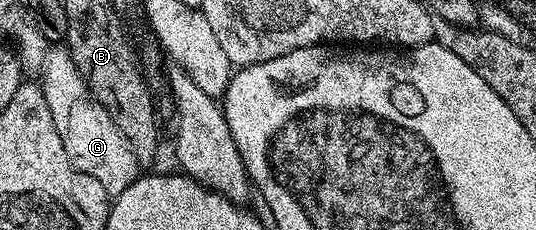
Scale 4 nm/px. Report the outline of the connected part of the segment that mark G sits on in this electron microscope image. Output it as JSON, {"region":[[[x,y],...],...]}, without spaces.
{"region":[[[54,47],[45,57],[43,89],[51,114],[64,140],[69,163],[79,172],[95,177],[111,194],[124,190],[139,175],[139,165],[127,138],[115,126],[109,111],[89,93],[89,85],[79,74],[64,47]]]}

